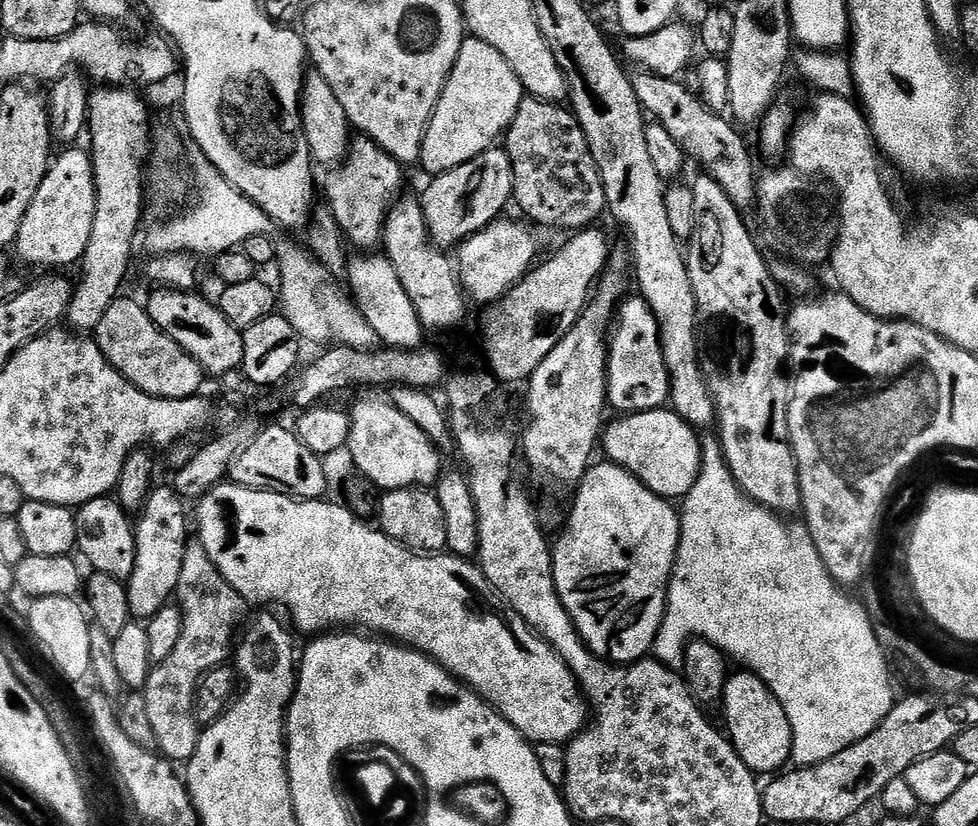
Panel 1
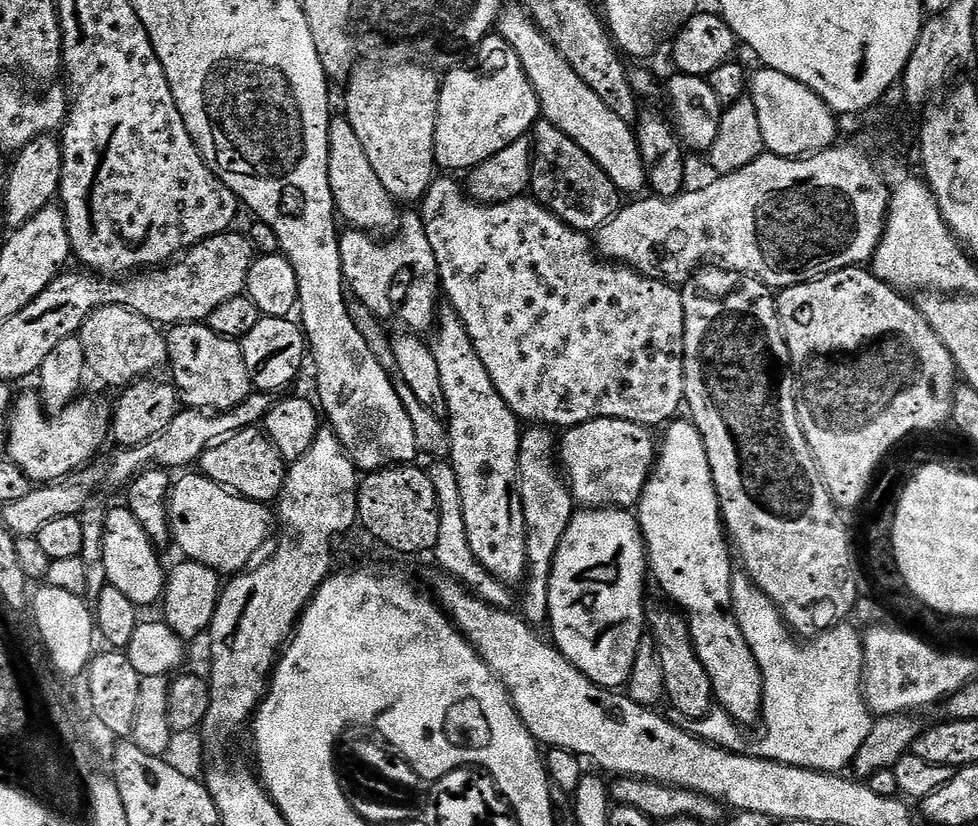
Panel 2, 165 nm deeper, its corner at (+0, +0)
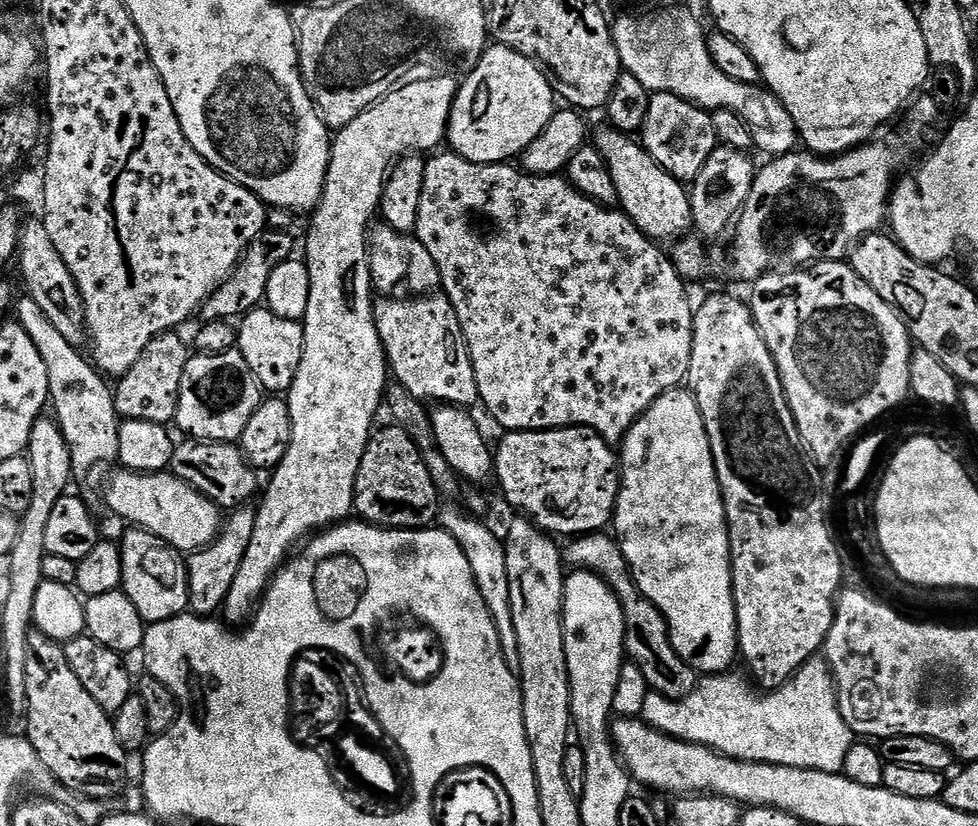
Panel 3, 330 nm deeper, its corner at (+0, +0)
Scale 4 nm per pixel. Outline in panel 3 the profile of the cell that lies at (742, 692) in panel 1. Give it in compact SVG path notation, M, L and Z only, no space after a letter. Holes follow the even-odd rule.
M687 387L672 388L666 394L662 394L632 423L632 428L624 435L624 439L619 445L618 459L620 462L620 493L616 499L614 517L616 532L614 531L614 536L630 566L638 590L664 615L664 620L668 624L670 642L674 646L678 658L682 658L682 662L689 664L697 674L727 673L733 667L731 664L735 660L737 663L740 650L738 630L736 629L736 607L732 593L732 547L728 537L728 519L724 513L724 496L720 493L718 474L710 450L710 438L706 434L706 426L702 422L702 414L698 410L698 402L692 397Z

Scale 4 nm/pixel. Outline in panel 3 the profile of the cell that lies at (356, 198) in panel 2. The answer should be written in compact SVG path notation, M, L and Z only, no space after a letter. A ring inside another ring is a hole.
M383 222L369 231L368 265L373 289L384 298L406 300L413 296L427 296L441 287L440 271L434 258L430 258L430 250L426 250L415 235L395 232Z

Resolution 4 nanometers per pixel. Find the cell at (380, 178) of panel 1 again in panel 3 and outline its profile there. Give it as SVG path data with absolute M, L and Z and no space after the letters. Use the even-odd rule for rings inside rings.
M437 290L427 296L413 296L406 300L380 298L374 304L376 329L384 347L384 356L395 383L400 384L414 398L435 402L440 406L471 409L480 395L474 378L474 366L468 347L454 314L454 306L443 291Z

